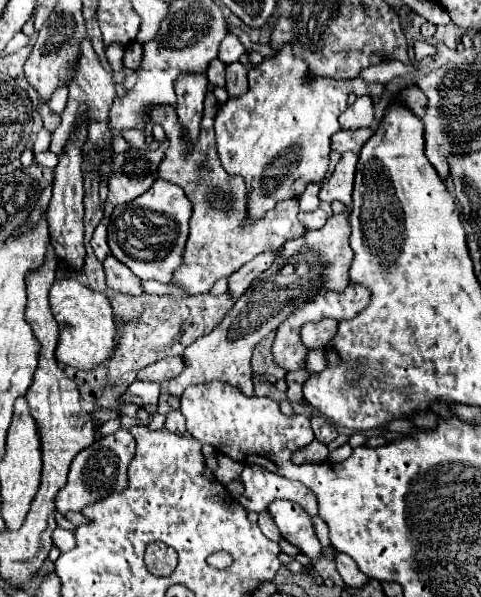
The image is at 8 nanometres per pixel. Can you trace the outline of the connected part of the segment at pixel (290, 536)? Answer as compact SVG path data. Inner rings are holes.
M277 499L267 507L267 511L271 513L285 541L301 549L309 557L311 563L321 557L323 547L315 535L311 517L307 515L307 511L303 511L303 507L299 507L297 503L285 501L285 499Z

